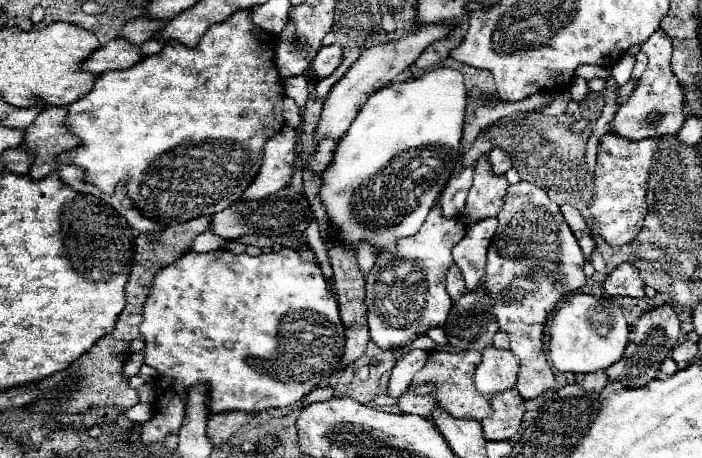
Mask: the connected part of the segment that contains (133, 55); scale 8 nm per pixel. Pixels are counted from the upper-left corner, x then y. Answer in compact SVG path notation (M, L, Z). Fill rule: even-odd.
M116 38L96 50L86 62L82 62L82 68L94 74L102 74L108 70L124 70L132 68L136 62L140 62L144 54L140 52L138 46L130 44L124 38Z

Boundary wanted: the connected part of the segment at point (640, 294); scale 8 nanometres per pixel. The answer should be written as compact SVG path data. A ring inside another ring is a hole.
M624 262L620 264L606 280L604 290L612 296L632 296L632 298L644 298L644 282L634 268L634 264Z

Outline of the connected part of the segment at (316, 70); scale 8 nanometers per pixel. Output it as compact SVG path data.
M338 44L324 46L324 48L316 54L316 58L314 58L312 66L310 66L312 76L314 76L316 80L330 76L330 74L338 68L338 64L340 64L340 56L342 56L342 48L340 48Z

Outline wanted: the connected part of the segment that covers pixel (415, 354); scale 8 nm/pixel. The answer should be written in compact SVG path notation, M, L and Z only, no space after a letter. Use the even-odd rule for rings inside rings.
M410 350L406 356L402 356L392 370L388 394L392 394L392 396L404 394L414 378L414 374L426 364L426 358L428 358L426 350Z

